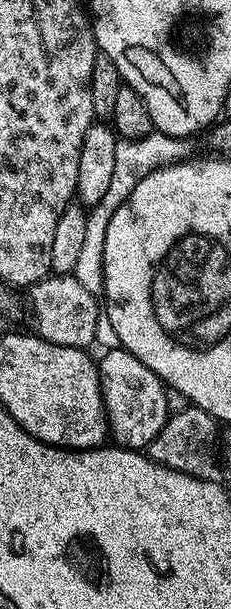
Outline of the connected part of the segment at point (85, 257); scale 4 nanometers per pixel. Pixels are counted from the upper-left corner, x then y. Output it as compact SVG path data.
M154 130L147 133L147 137L138 139L118 138L115 145L115 170L111 182L102 199L92 204L87 211L87 230L83 245L79 252L79 261L75 261L73 276L78 279L87 292L97 296L102 294L105 287L105 262L103 249L107 241L107 225L111 225L111 217L115 217L115 209L123 205L131 197L135 185L143 181L152 171L161 167L170 167L173 163L184 163L194 158L193 150L197 147L198 140L193 137L175 137L162 131Z

